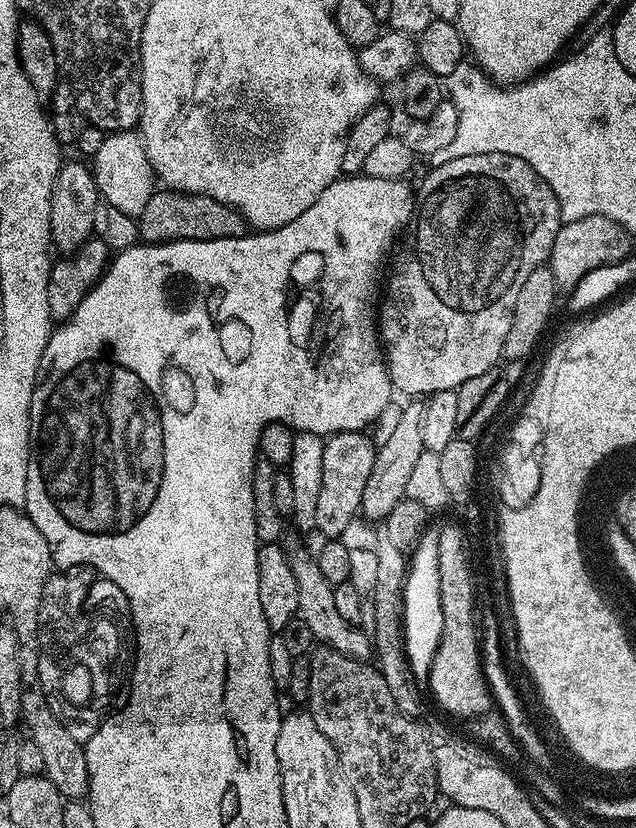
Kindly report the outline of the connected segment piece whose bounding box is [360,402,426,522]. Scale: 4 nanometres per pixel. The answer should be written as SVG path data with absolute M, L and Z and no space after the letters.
M408 402L400 412L400 417L396 420L396 425L388 432L388 437L384 441L379 441L374 458L374 470L370 470L370 478L366 478L366 490L362 490L362 502L360 512L363 519L369 522L382 522L398 506L400 500L406 497L406 481L410 479L413 467L418 463L418 458L426 451L422 442L422 422L424 421L424 404L420 402Z

